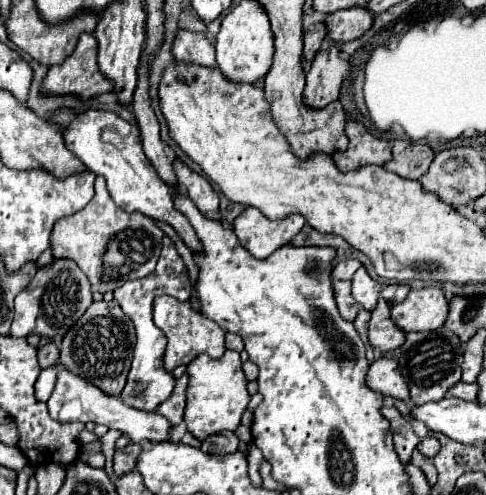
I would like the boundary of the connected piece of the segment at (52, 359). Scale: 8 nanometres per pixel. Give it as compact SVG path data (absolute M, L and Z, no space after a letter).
M50 341L43 348L40 348L37 353L37 359L41 369L49 368L49 366L55 366L59 362L59 349L54 341Z

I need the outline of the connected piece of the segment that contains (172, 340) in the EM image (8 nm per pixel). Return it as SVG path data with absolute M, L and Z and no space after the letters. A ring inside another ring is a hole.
M159 296L153 302L153 322L167 336L163 366L167 372L179 364L189 364L195 356L207 352L211 358L221 358L225 352L225 332L217 322L211 322L201 312L195 312L189 302L179 302L173 296Z

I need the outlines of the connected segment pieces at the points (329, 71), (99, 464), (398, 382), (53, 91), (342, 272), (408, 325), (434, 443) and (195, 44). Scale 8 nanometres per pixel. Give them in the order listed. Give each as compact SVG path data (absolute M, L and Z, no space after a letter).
M331 42L331 48L319 52L315 62L307 70L305 88L303 88L303 104L307 108L325 108L333 100L337 100L343 80L349 76L349 62L339 58L339 46Z
M84 447L79 449L78 458L95 468L104 468L106 462L102 452L89 452Z
M377 358L371 366L369 366L369 386L377 392L381 392L383 396L391 396L391 398L399 398L403 402L409 402L409 390L407 384L403 382L403 376L399 372L399 364L393 358Z
M83 34L77 42L73 54L59 66L51 66L41 92L49 96L67 96L75 94L83 102L111 92L113 84L99 72L97 66L97 40L93 34Z
M343 260L343 262L337 262L333 266L333 278L337 278L337 280L351 280L357 268L361 268L361 262L359 260Z
M439 288L411 290L407 298L391 306L391 320L403 332L437 330L449 312L449 302Z
M427 436L427 438L423 438L421 442L419 442L419 446L417 446L417 450L423 454L423 456L427 456L427 458L433 458L437 452L439 452L439 440L437 438L433 438L433 436Z
M177 30L177 36L173 40L173 56L175 60L201 64L201 66L215 66L215 46L199 32L191 30Z

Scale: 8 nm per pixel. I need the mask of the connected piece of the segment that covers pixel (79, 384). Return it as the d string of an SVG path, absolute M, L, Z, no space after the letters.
M61 370L59 372L59 378L55 382L55 390L51 394L49 414L57 422L83 422L83 424L95 422L95 424L105 424L107 428L115 428L115 430L123 432L135 444L139 444L141 440L169 442L171 424L169 424L167 418L163 418L157 412L143 412L143 410L135 410L131 406L125 406L119 396L105 394L95 384L87 382L85 378L73 374L69 370Z

